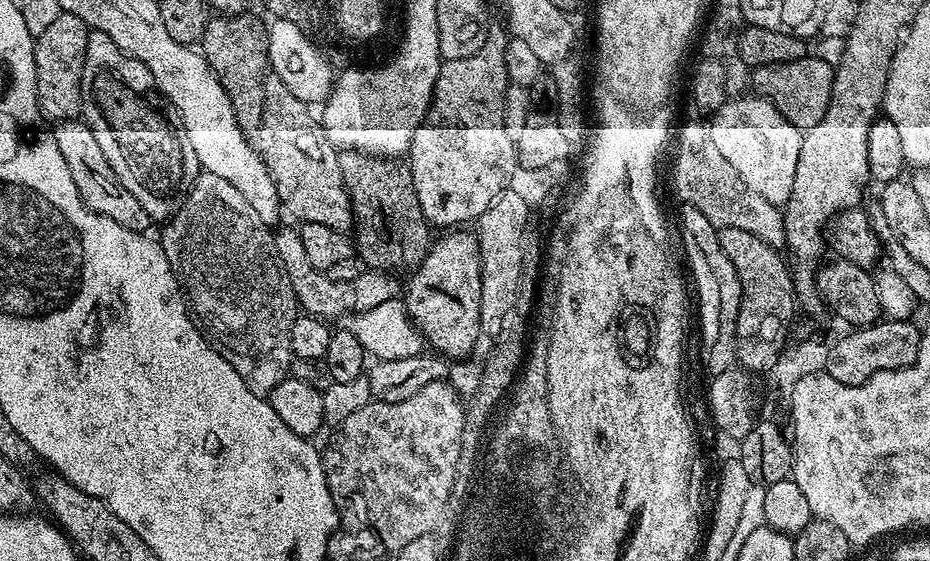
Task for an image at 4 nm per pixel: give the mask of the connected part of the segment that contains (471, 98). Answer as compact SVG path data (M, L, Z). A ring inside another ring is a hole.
M489 31L487 42L485 42L477 52L470 54L470 58L444 60L443 63L441 63L440 73L438 74L436 85L432 91L432 104L428 107L427 122L419 124L418 127L416 127L416 136L412 140L412 147L409 148L406 153L407 159L412 159L410 171L412 174L412 185L418 194L418 206L422 206L422 214L428 219L429 225L436 227L437 224L438 227L444 228L440 230L452 230L457 226L468 226L479 220L480 215L490 206L490 202L494 202L494 198L498 198L498 194L509 191L511 184L508 183L511 182L512 175L518 172L516 146L509 129L504 125L504 94L510 85L508 71L506 70L506 50L508 49L509 39L510 36L507 31Z

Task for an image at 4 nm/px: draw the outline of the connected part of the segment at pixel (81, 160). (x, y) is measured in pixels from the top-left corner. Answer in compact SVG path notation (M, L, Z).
M83 119L61 120L51 129L54 142L58 142L58 150L62 158L66 158L66 166L70 166L70 178L74 178L74 186L78 186L78 194L82 202L99 216L114 218L126 230L131 232L147 233L150 218L146 210L142 210L142 202L122 186L118 174L110 170L110 162L106 162L106 154L102 154L97 140L94 139L94 130L90 130Z

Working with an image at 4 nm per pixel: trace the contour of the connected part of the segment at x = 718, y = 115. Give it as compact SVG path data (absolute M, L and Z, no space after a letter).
M749 94L745 100L729 99L711 117L714 143L726 162L738 170L738 178L750 186L754 194L762 194L766 202L783 206L794 190L794 170L798 170L798 154L804 141L801 129L795 128L769 100Z

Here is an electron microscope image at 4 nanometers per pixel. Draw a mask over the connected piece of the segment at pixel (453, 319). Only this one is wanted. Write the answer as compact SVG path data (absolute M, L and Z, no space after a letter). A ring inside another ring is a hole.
M452 230L429 247L419 268L411 273L408 293L402 296L408 316L420 335L445 358L468 356L482 340L480 303L482 302L482 266L480 243L468 230Z

